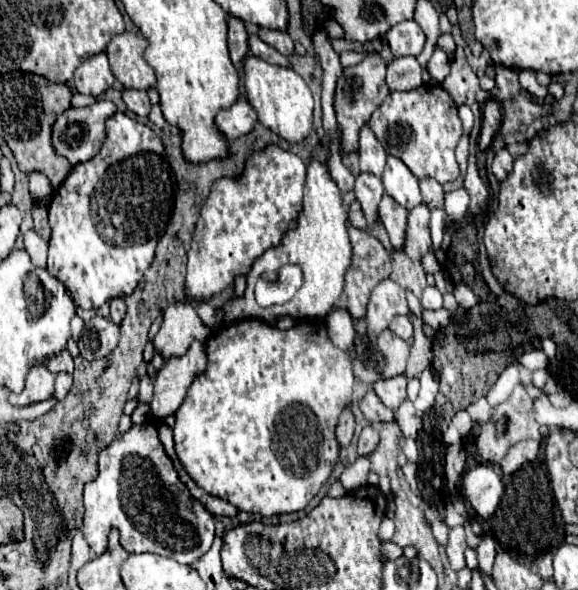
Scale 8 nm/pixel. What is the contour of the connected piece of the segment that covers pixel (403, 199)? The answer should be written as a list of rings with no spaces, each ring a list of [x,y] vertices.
[[[392,155],[388,157],[388,163],[386,163],[386,169],[382,175],[382,183],[384,183],[386,193],[396,203],[406,207],[408,211],[422,203],[418,179],[410,173],[410,169],[400,159],[396,159]]]

